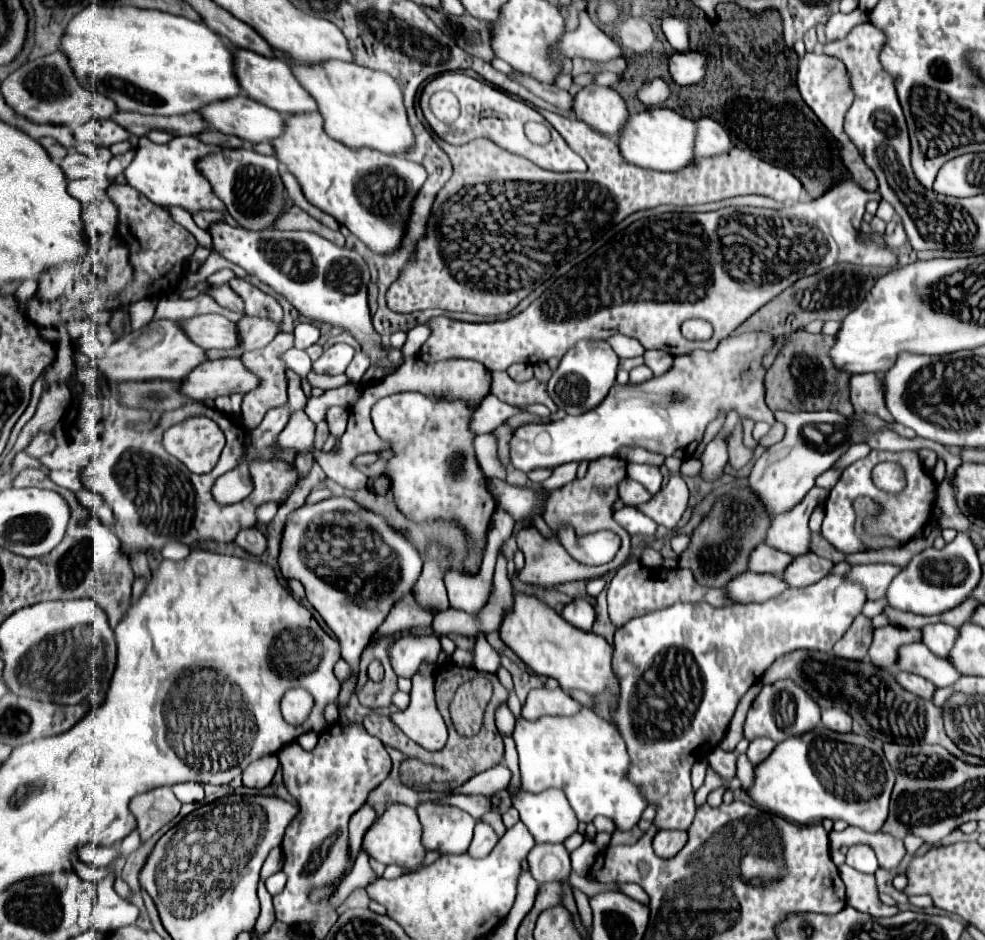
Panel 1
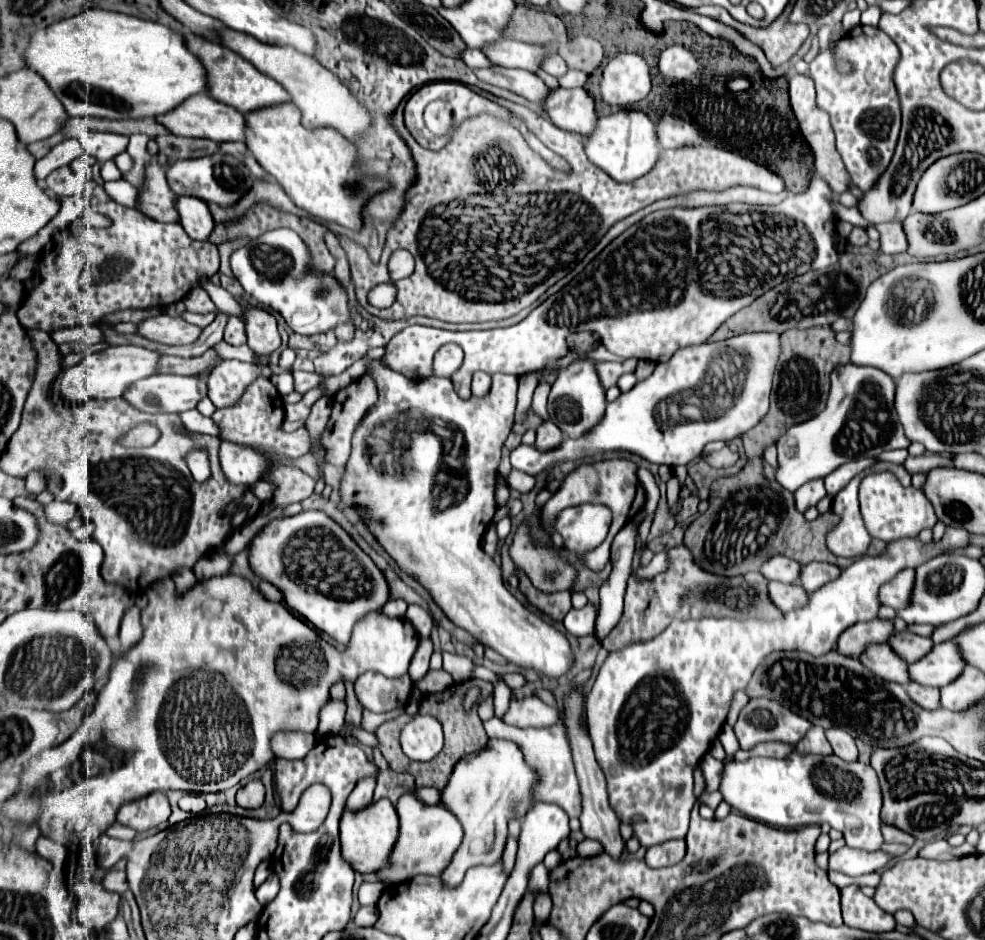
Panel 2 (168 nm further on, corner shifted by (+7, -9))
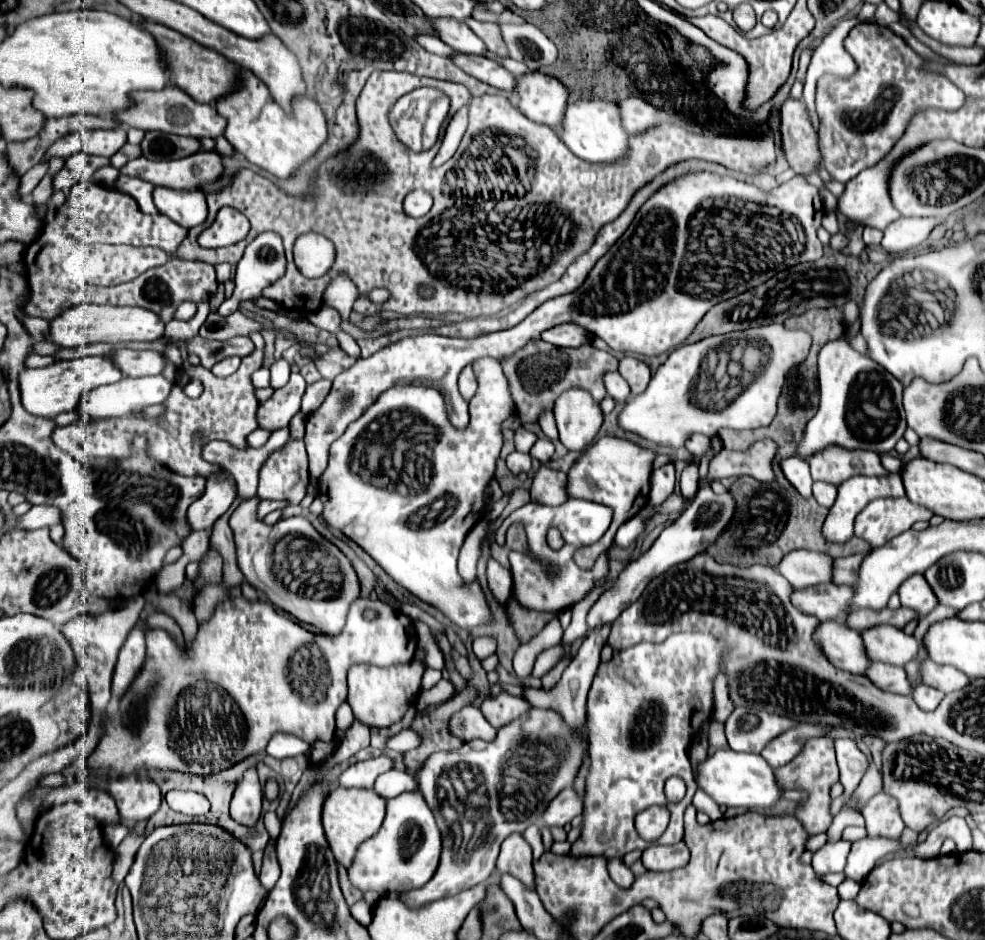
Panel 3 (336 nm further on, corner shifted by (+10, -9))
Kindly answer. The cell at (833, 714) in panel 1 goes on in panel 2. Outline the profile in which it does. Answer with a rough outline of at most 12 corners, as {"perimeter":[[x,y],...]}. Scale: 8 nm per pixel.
{"perimeter":[[828,729],[834,753],[848,763],[858,761],[856,743],[842,729]]}

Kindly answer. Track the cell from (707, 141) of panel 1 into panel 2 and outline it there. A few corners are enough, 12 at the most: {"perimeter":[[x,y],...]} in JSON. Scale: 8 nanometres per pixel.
{"perimeter":[[662,113],[656,139],[666,149],[700,145],[694,125]]}

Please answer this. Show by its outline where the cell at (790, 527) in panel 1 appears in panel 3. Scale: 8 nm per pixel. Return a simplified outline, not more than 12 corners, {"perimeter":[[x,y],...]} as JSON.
{"perimeter":[[825,449],[809,459],[813,481],[889,475],[877,453]]}

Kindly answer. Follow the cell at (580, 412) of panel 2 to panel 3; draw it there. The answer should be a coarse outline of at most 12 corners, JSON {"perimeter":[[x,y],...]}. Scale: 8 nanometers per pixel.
{"perimeter":[[565,389],[553,405],[559,441],[583,451],[603,413],[589,391]]}

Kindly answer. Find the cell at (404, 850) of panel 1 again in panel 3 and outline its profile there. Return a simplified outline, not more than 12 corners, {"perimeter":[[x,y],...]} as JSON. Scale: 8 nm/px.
{"perimeter":[[335,787],[323,827],[337,863],[349,867],[361,841],[385,819],[373,789]]}

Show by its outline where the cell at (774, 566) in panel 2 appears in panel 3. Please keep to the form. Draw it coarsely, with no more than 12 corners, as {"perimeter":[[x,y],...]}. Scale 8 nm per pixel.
{"perimeter":[[799,549],[775,569],[803,589],[831,581],[825,553]]}

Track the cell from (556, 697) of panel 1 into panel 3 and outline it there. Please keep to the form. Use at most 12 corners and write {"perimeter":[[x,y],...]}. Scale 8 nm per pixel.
{"perimeter":[[511,693],[483,701],[481,711],[495,729],[531,709]]}

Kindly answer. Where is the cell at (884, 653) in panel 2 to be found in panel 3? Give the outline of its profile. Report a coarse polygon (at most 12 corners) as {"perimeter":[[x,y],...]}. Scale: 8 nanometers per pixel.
{"perimeter":[[835,621],[815,633],[827,659],[865,675],[871,659],[861,635]]}

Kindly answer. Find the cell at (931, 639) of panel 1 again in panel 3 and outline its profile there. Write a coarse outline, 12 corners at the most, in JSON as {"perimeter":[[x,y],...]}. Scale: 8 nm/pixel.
{"perimeter":[[893,625],[861,633],[873,661],[903,667],[919,641]]}

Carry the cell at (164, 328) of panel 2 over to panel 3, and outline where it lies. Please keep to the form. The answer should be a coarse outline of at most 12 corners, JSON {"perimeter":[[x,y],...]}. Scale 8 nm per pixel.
{"perimeter":[[77,305],[49,325],[61,347],[155,341],[165,323],[143,307]]}

